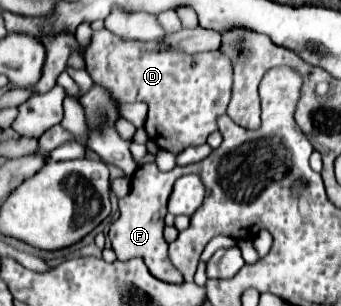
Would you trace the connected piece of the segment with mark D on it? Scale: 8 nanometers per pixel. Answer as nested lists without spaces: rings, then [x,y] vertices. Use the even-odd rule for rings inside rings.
[[[106,28],[94,32],[90,46],[84,50],[86,70],[92,80],[110,92],[116,102],[146,102],[148,118],[144,130],[158,148],[180,154],[188,146],[206,142],[216,126],[216,118],[226,114],[230,102],[232,70],[230,60],[220,52],[180,54],[162,52],[156,42],[126,42]]]

